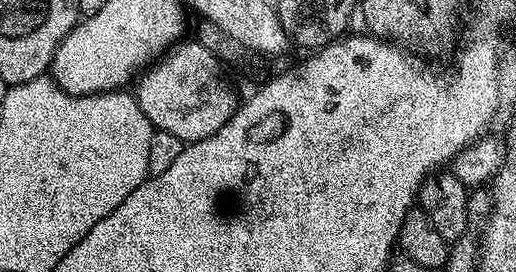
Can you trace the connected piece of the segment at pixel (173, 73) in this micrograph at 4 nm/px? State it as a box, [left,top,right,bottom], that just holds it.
[133,41,237,145]

